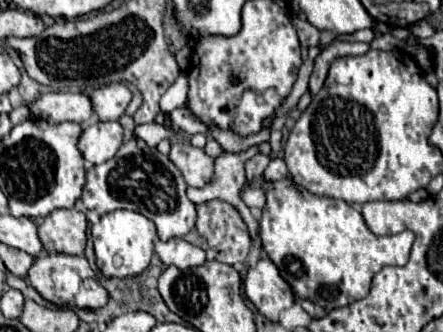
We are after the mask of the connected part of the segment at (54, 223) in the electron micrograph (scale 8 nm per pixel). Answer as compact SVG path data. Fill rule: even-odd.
M53 210L39 226L39 238L49 254L83 254L87 244L85 212Z

